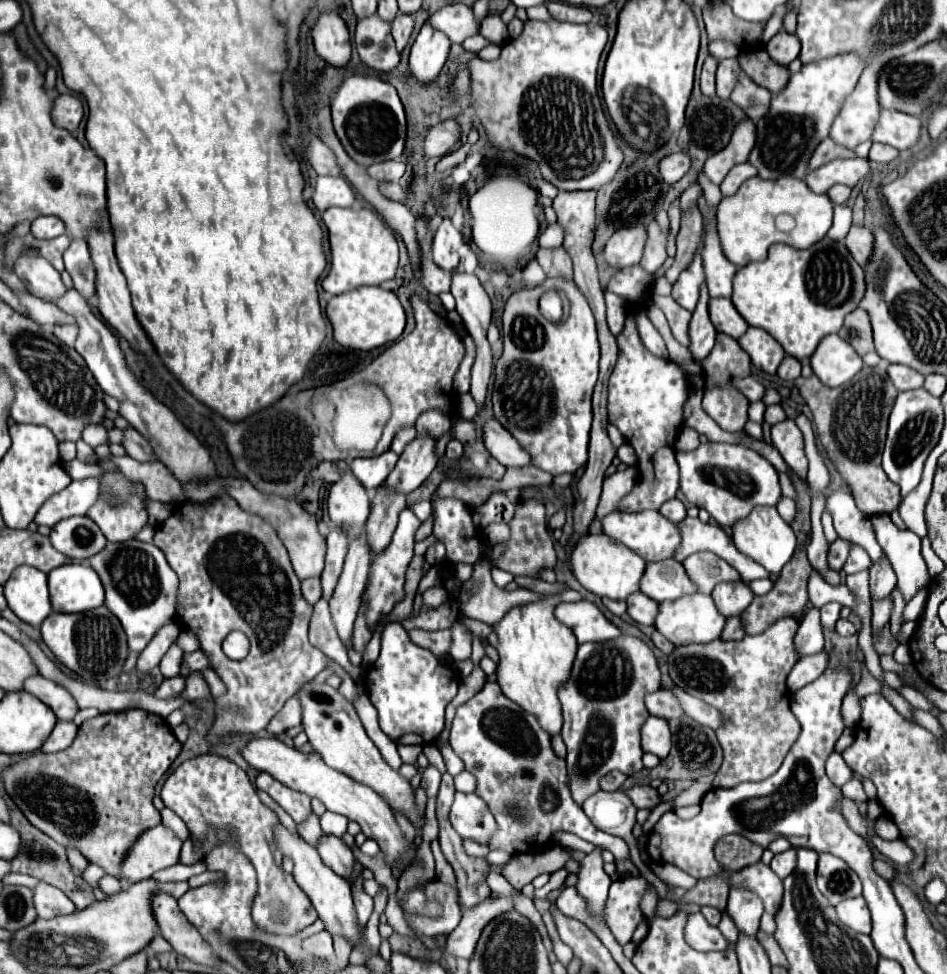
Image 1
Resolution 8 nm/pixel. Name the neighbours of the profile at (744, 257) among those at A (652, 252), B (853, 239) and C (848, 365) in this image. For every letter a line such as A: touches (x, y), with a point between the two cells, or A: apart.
A: apart
B: apart
C: apart

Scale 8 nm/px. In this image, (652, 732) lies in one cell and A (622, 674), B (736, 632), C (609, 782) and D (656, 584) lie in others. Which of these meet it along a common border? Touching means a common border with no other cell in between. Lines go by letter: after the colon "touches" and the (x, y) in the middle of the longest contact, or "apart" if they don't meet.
A: touches (640, 735)
B: apart
C: apart
D: apart

